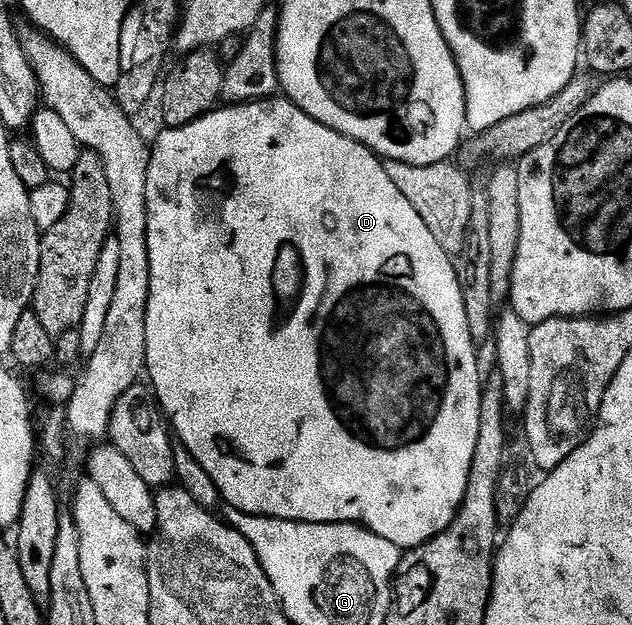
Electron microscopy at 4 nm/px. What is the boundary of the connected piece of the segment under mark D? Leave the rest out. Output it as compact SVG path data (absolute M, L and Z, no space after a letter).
M270 98L254 100L252 104L234 104L221 106L206 116L200 116L190 124L184 124L180 130L169 130L149 154L147 166L147 188L145 190L145 214L147 216L147 254L149 255L149 297L145 306L145 367L149 372L148 383L155 397L156 407L167 421L176 443L183 445L191 458L207 472L207 478L215 482L217 495L226 500L229 508L246 512L252 516L266 516L272 520L302 520L308 524L359 524L369 528L379 538L387 538L396 548L408 550L426 544L435 538L457 516L467 490L467 482L471 474L471 462L475 458L475 442L479 442L479 418L481 417L481 389L483 375L477 369L478 349L474 347L471 330L468 329L467 313L464 309L458 271L454 261L435 242L431 230L419 218L415 206L403 198L401 191L387 178L382 161L377 153L364 148L359 142L331 130L311 118L299 106L295 106L288 98Z

